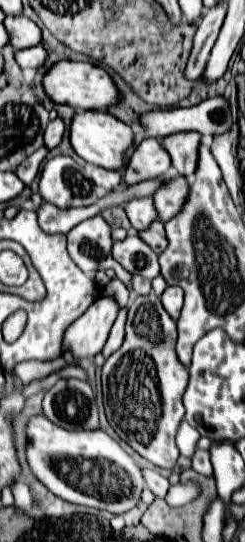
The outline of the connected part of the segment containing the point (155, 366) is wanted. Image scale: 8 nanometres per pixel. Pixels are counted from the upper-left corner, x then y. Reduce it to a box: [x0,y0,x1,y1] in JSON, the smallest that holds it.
[102,293,188,469]

